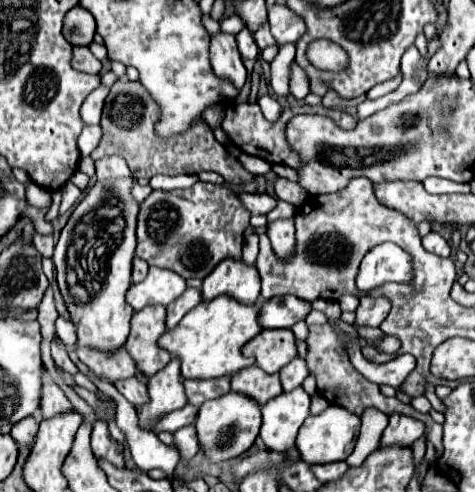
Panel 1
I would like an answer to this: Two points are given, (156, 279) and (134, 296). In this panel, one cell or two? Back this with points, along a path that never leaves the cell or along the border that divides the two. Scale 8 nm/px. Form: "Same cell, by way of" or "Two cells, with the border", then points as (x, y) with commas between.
Same cell, by way of (147, 288)

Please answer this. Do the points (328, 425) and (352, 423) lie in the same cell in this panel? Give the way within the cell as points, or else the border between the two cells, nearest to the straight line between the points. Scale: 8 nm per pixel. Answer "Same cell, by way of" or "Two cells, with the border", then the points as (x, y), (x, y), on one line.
Same cell, by way of (340, 423)

